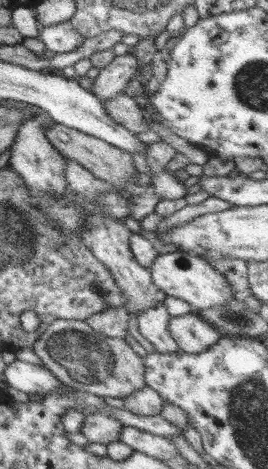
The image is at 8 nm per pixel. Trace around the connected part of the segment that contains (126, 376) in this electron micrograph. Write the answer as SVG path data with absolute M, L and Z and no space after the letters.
M56 319L33 344L45 367L63 384L103 397L127 397L146 385L144 358L124 339L111 338L90 329L84 321Z

